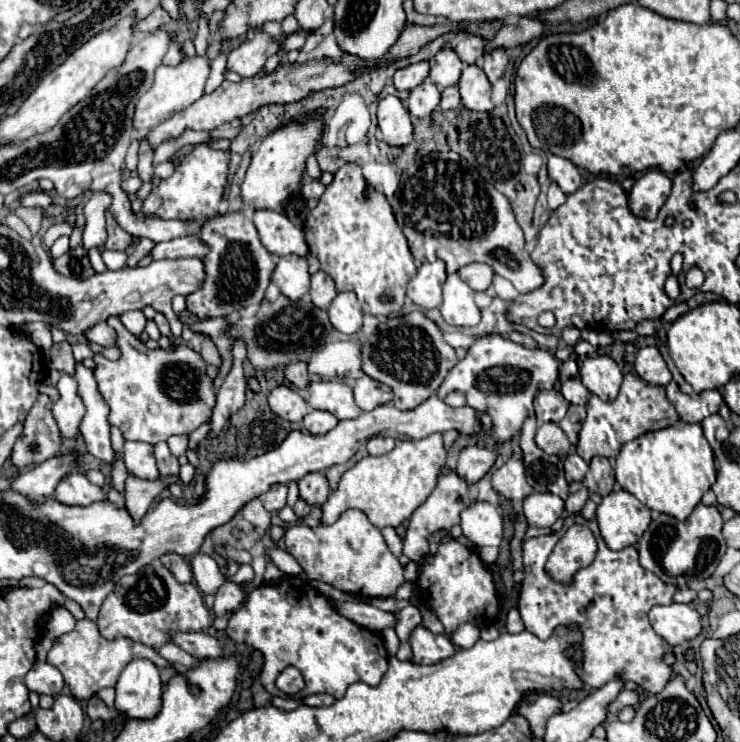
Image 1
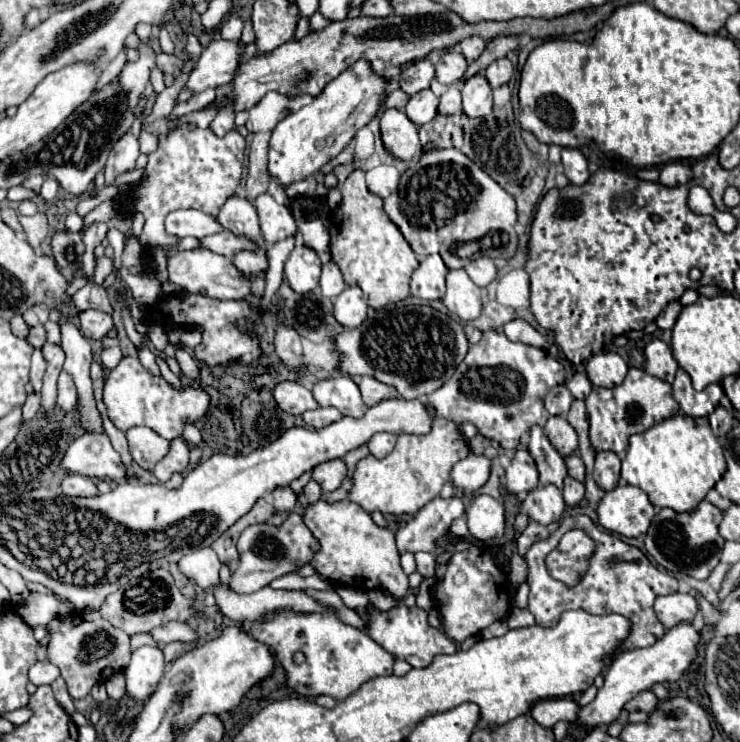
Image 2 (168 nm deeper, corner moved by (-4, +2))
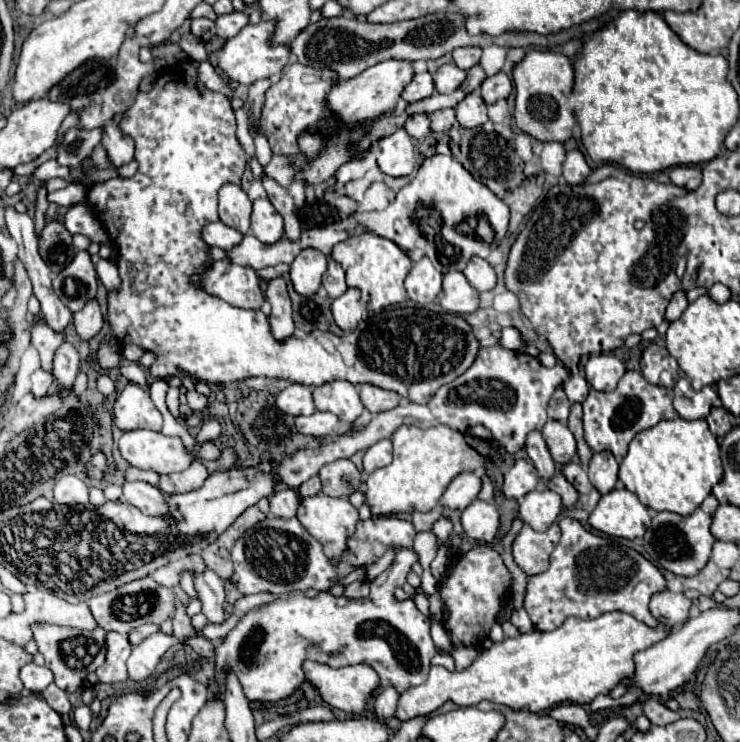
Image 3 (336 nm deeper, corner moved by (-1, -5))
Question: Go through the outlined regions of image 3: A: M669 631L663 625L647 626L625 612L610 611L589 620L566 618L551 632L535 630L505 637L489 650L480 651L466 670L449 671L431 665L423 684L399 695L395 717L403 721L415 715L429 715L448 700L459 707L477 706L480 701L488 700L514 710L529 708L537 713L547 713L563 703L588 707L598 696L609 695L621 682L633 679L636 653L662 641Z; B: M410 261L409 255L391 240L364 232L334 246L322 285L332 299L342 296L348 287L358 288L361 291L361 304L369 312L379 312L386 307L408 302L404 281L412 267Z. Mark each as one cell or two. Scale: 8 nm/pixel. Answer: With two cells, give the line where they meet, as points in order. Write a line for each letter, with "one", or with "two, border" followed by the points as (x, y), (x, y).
A: one
B: two, border (330, 257), (343, 270), (344, 280), (349, 286)

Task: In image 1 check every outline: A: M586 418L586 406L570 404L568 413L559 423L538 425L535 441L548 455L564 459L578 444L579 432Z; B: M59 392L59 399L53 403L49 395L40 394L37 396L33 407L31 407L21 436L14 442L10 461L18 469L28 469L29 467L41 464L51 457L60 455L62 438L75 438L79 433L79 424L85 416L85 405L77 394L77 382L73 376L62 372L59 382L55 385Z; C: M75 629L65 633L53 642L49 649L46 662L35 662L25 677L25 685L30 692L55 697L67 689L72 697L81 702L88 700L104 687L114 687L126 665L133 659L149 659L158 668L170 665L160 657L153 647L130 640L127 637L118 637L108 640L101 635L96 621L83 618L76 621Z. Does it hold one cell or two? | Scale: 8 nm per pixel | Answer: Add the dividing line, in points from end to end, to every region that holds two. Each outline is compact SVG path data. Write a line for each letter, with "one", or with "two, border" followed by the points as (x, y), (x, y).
A: two, border (558, 423), (558, 426), (574, 447)
B: two, border (54, 403), (51, 407), (51, 414), (62, 437)
C: two, border (45, 662), (52, 664), (60, 672), (65, 688)

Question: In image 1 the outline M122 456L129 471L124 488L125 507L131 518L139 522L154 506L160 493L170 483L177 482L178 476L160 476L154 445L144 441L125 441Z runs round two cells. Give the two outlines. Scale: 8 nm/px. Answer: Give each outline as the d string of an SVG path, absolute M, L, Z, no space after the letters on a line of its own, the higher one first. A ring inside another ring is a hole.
M144 441L124 442L122 450L127 471L140 479L155 481L160 476L154 457L154 445Z
M129 473L125 480L124 498L125 507L128 509L131 518L139 522L154 506L160 493L170 485L177 482L178 476L159 476L155 481L140 479Z

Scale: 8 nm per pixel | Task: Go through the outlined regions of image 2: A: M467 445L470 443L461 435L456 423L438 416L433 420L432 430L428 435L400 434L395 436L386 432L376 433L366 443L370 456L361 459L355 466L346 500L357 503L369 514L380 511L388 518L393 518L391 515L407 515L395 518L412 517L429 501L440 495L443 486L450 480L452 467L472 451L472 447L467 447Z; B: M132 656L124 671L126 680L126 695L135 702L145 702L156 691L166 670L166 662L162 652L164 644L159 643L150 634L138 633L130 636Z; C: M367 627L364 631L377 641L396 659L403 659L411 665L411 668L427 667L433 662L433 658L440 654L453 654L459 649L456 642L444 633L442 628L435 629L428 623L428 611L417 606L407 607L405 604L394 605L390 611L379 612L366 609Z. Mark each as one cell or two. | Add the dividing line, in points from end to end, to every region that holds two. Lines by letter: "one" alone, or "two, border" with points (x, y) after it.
A: two, border (397, 436), (392, 450), (383, 458), (370, 456)
B: two, border (161, 649), (152, 645), (142, 645), (132, 650)
C: one

